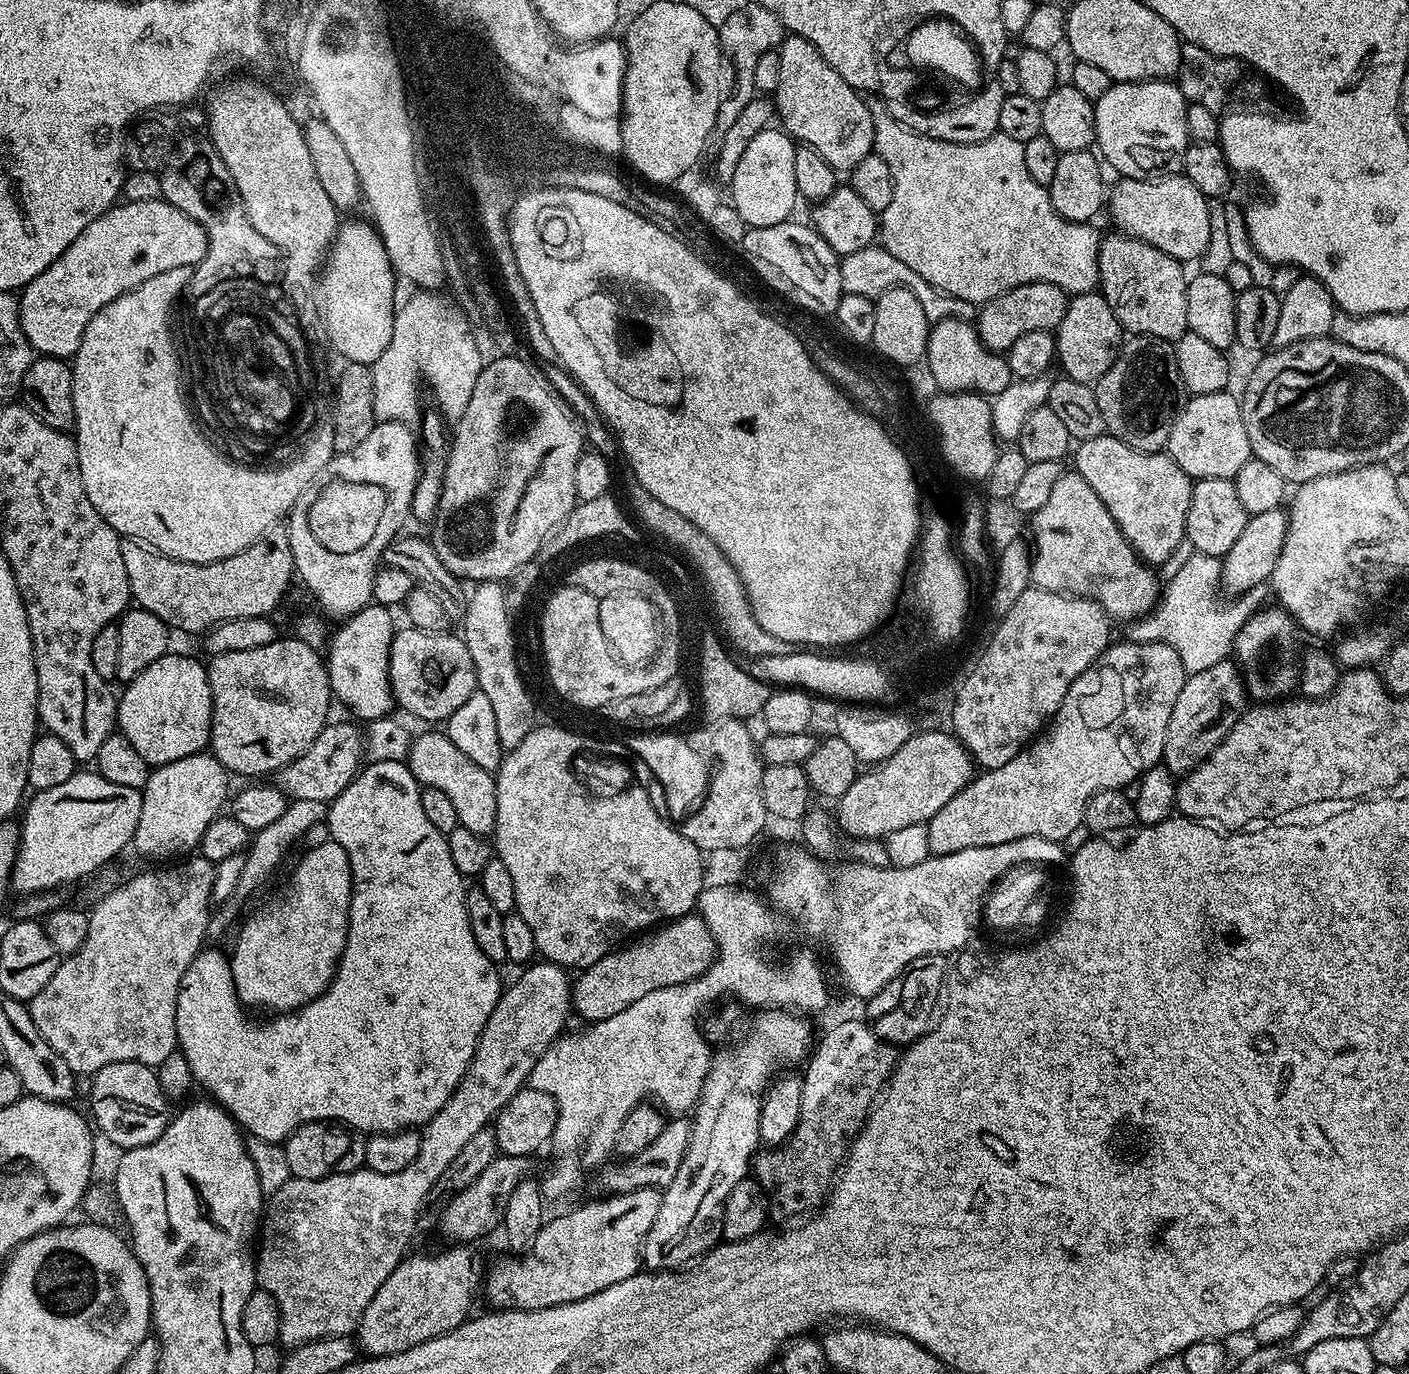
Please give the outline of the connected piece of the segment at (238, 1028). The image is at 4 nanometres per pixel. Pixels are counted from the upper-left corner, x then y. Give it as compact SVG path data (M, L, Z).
M403 760L372 762L367 766L368 769L365 767L336 799L331 801L326 812L327 835L337 840L346 850L346 858L350 858L352 871L352 897L346 944L327 990L318 999L310 1001L295 1012L276 1014L271 1018L264 1018L268 1020L262 1021L261 1024L251 1024L244 1017L246 1009L236 993L229 957L225 953L223 956L218 949L211 946L205 947L196 955L194 962L190 962L178 990L176 1042L178 1050L190 1066L193 1081L199 1087L201 1084L209 1092L205 1093L221 1108L225 1108L249 1137L271 1144L280 1144L287 1140L299 1124L308 1124L311 1120L335 1122L349 1129L356 1128L352 1130L360 1134L416 1130L427 1124L430 1118L434 1118L434 1114L438 1114L438 1110L442 1110L442 1106L446 1106L450 1094L454 1094L466 1070L472 1065L476 1044L480 1041L482 1030L502 991L500 976L496 973L499 972L497 965L493 964L490 958L486 958L486 954L478 950L478 942L474 942L470 918L466 914L466 880L454 866L454 858L450 858L447 835L439 832L422 811L421 785L416 783L412 771Z

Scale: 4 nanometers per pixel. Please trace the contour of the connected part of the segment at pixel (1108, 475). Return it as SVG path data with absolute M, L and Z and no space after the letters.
M1107 434L1079 441L1074 456L1075 452L1074 470L1086 478L1090 490L1102 498L1102 506L1110 510L1110 518L1118 522L1137 556L1149 566L1166 562L1185 537L1186 510L1190 510L1194 483L1192 477L1184 473L1182 466L1178 466L1167 451L1139 452Z

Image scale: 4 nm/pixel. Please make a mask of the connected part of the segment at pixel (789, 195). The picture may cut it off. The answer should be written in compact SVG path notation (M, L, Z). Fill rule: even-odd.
M776 126L763 128L756 137L750 138L730 181L730 203L748 228L778 226L778 222L789 219L795 213L792 211L798 201L794 182L794 154L797 147L797 141Z

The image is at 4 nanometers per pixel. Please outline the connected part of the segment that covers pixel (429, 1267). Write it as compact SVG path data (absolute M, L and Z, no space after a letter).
M448 1246L445 1252L424 1252L421 1256L405 1255L400 1265L378 1286L378 1294L370 1298L370 1306L362 1314L354 1333L359 1351L365 1357L389 1356L402 1354L402 1350L410 1350L414 1346L422 1346L422 1342L430 1342L430 1338L438 1338L450 1330L465 1324L473 1315L472 1307L476 1304L476 1295L482 1292L482 1268L476 1256L468 1246Z

